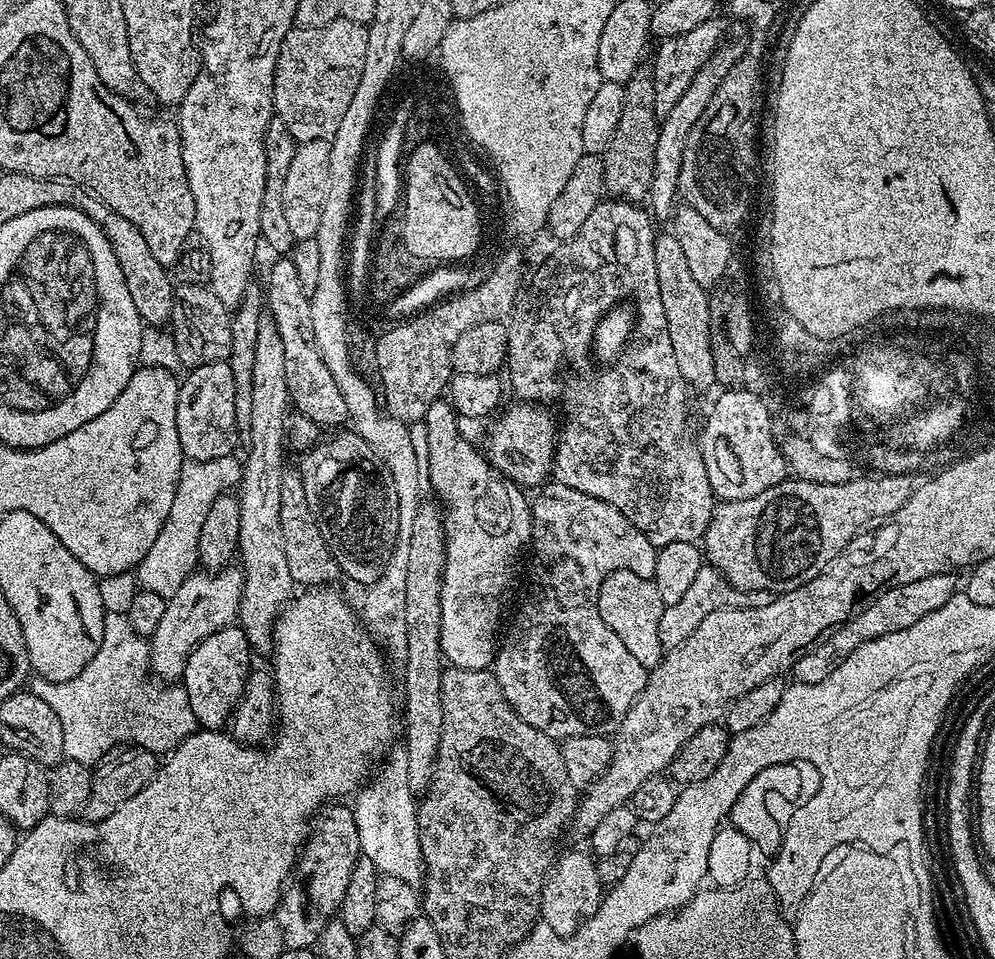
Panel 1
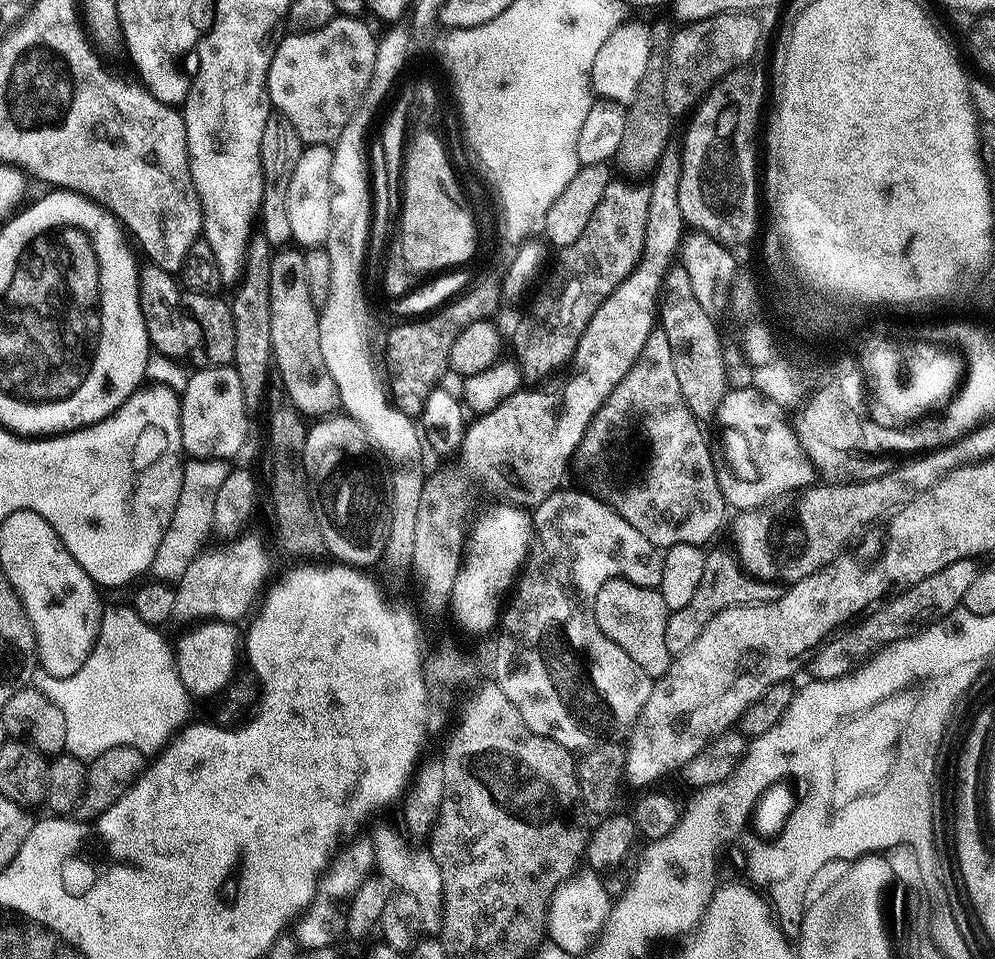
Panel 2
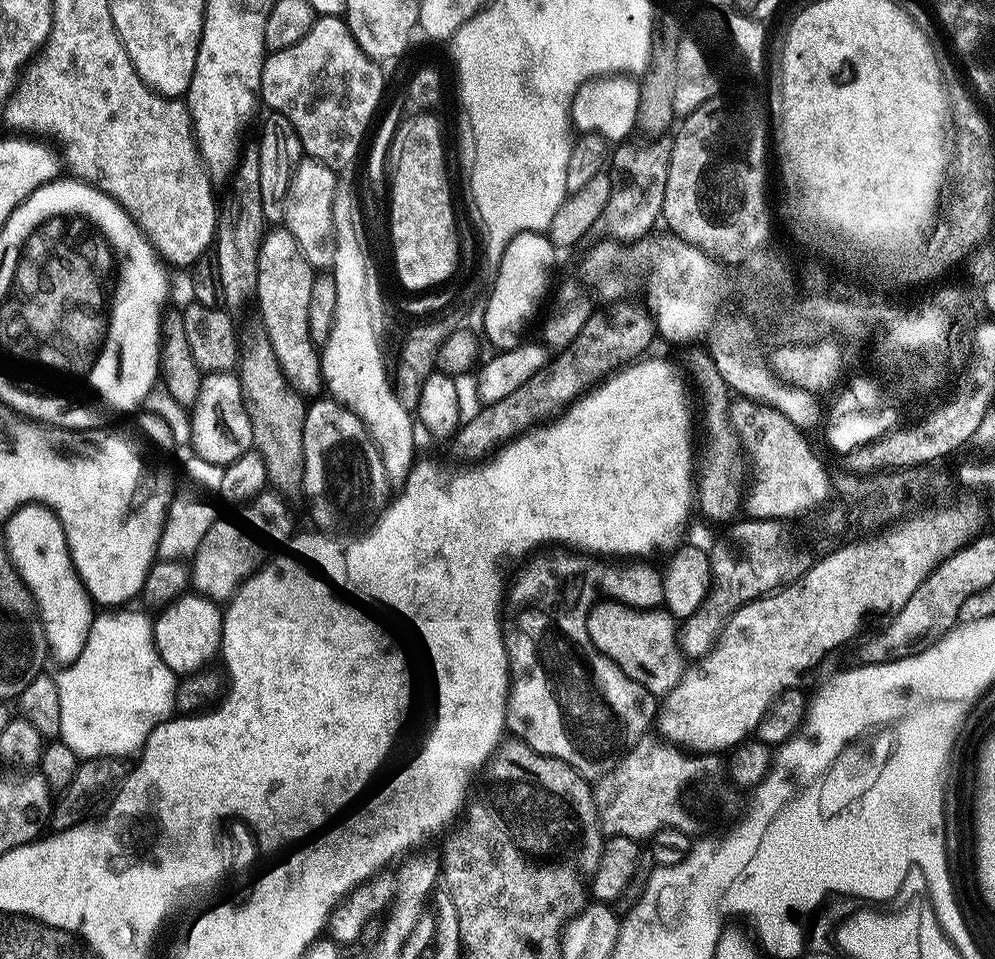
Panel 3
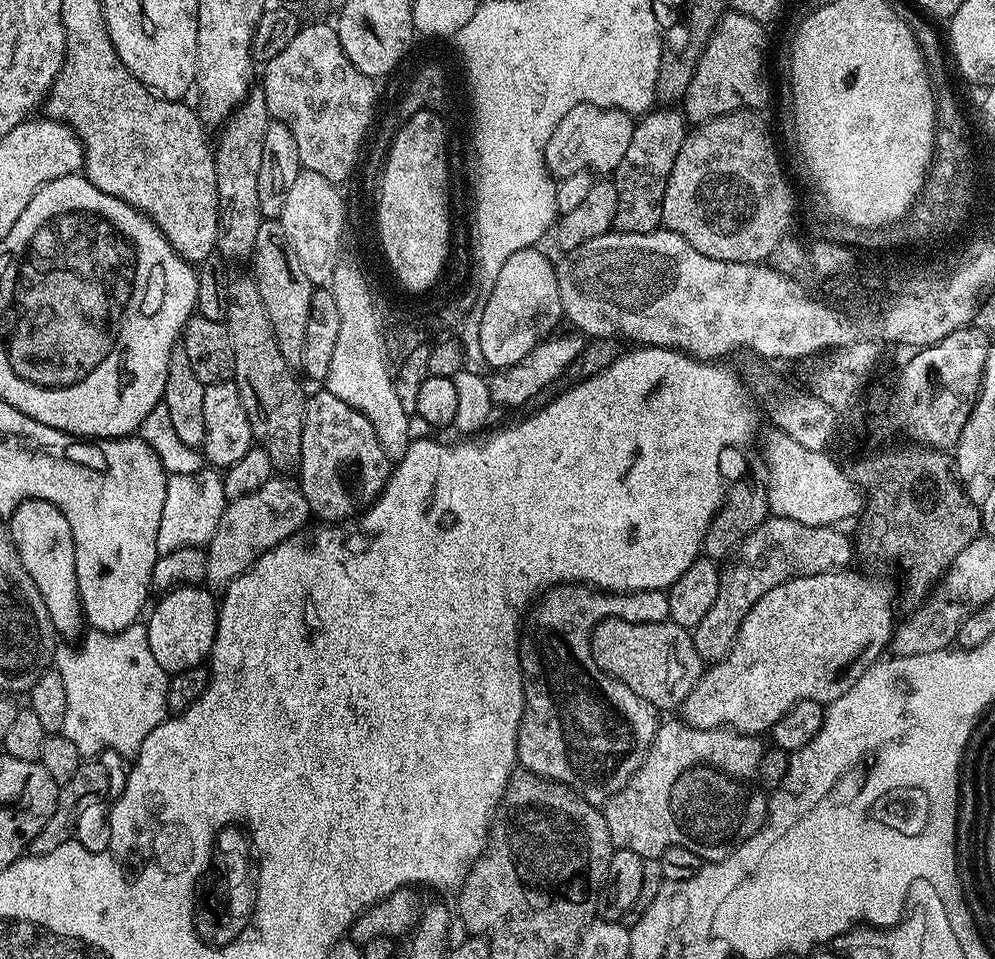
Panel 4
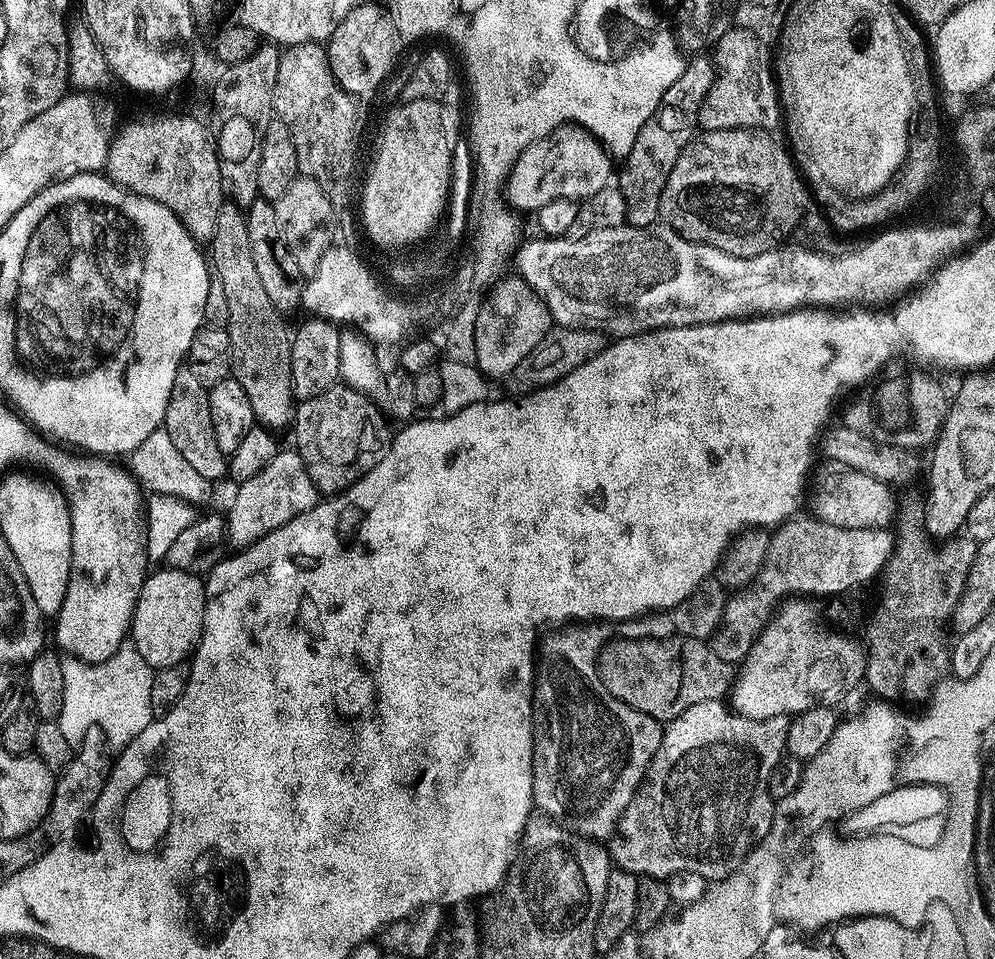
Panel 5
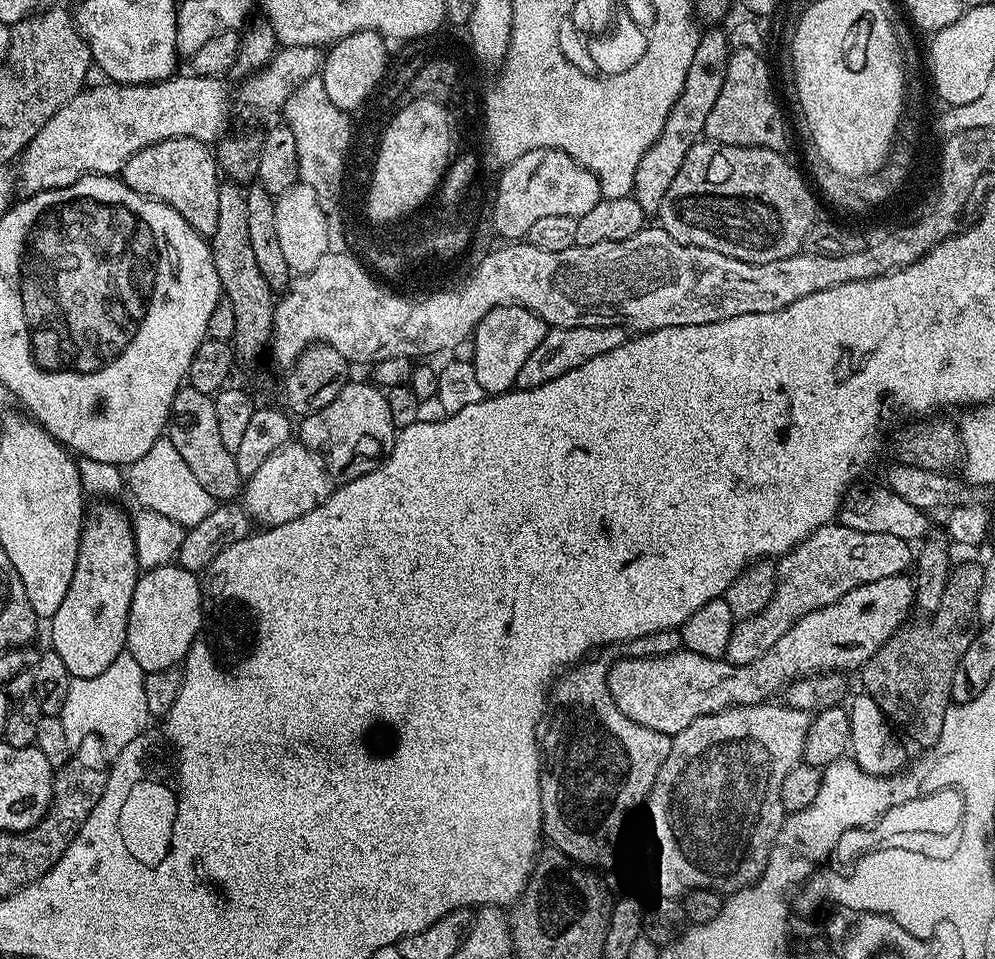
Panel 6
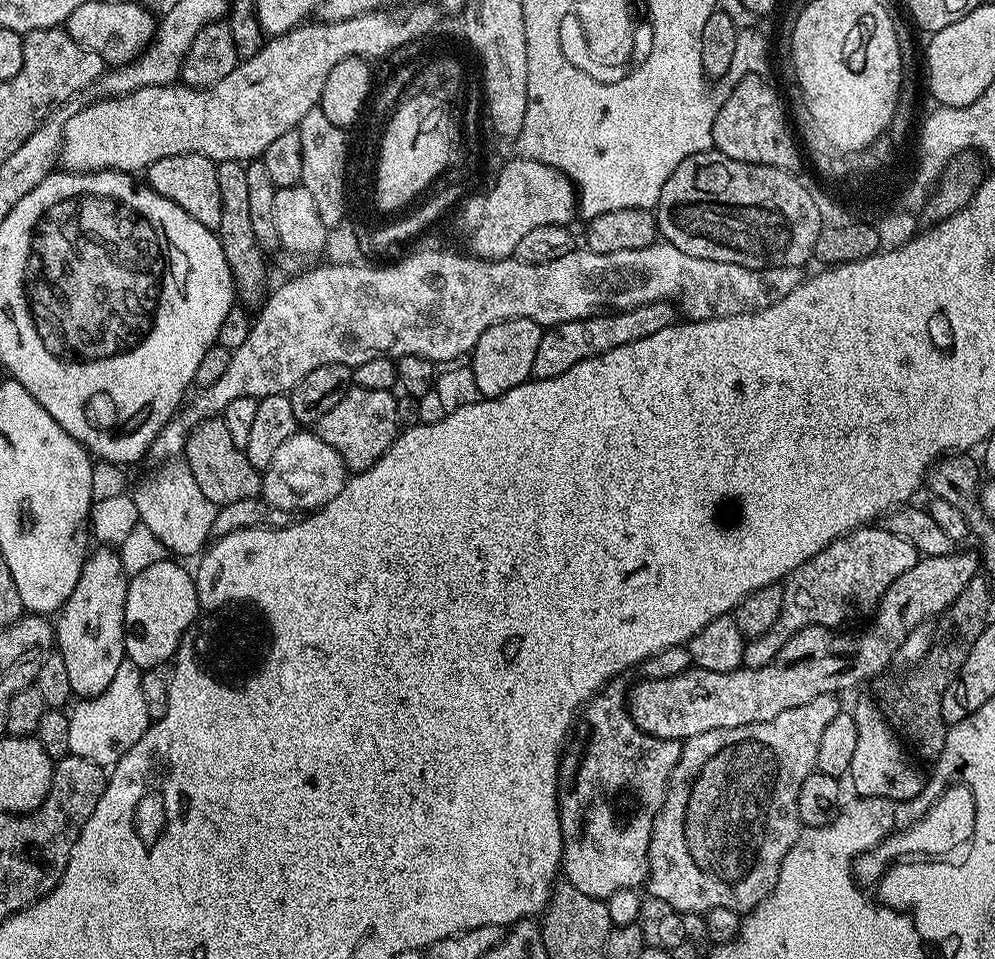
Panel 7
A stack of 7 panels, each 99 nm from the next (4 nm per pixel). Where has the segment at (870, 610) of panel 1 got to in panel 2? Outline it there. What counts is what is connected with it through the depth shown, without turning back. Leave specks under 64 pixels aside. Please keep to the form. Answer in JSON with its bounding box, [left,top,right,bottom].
[811,559,978,681]

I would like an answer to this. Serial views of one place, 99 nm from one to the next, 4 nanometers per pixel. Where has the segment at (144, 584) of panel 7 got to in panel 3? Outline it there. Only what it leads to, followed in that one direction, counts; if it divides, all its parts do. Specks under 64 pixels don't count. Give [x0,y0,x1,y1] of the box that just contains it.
[154,594,224,678]

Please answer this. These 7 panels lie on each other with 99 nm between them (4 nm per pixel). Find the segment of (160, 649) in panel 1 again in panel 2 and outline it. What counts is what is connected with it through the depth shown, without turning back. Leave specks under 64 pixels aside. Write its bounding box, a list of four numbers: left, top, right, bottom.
[174,534,268,622]

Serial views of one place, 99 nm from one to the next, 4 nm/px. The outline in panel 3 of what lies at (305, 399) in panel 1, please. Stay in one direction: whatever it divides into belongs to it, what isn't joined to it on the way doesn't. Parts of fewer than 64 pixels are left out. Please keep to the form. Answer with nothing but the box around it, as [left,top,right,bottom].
[255,226,325,398]

